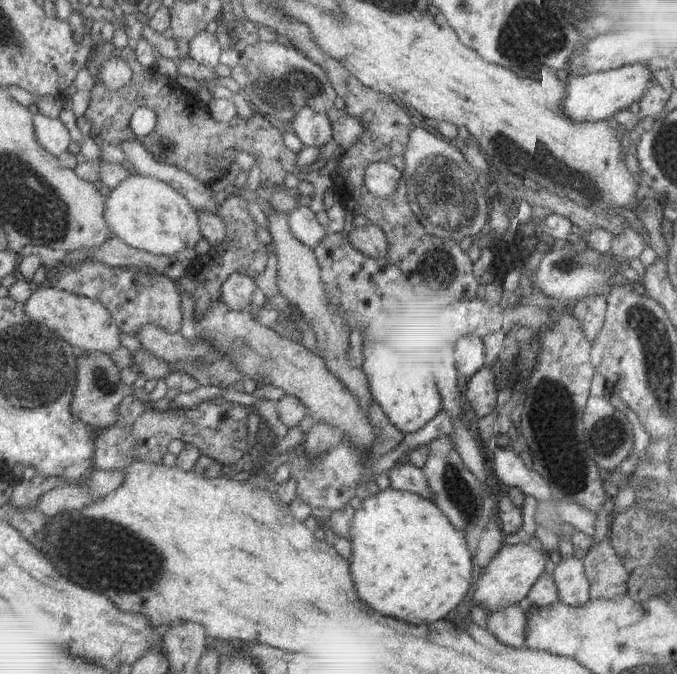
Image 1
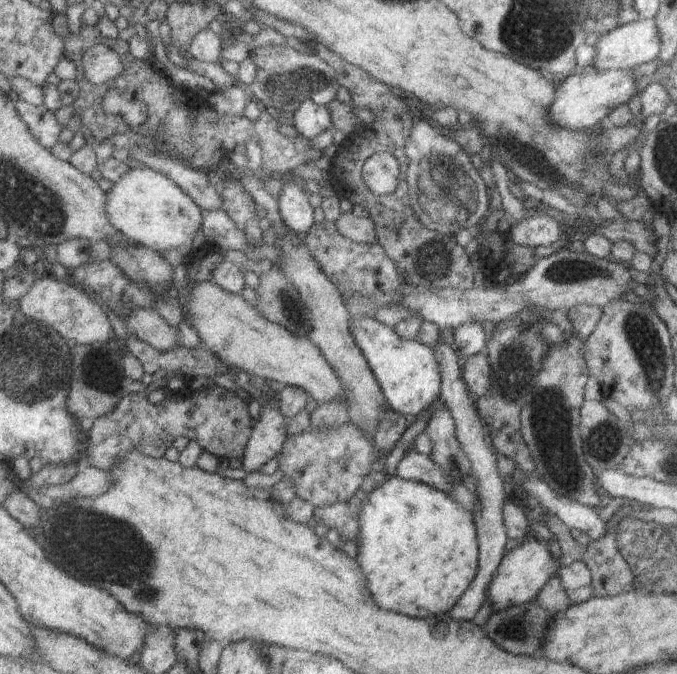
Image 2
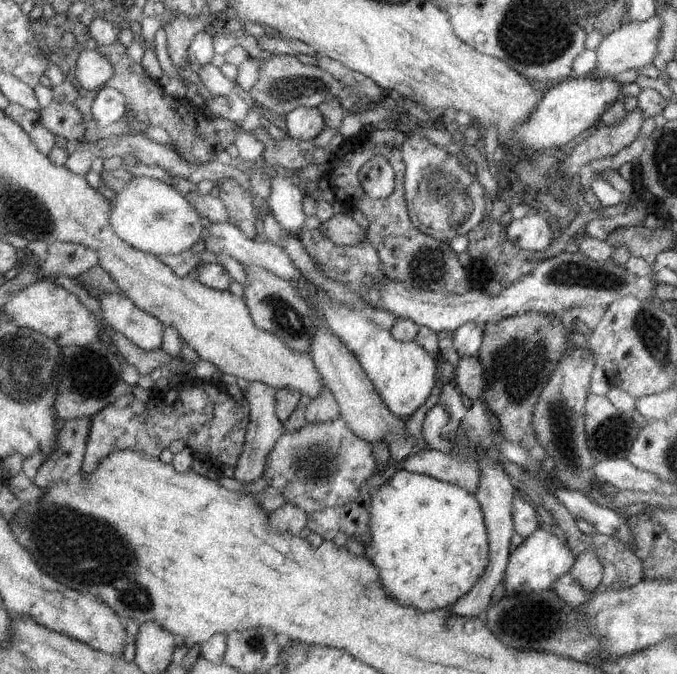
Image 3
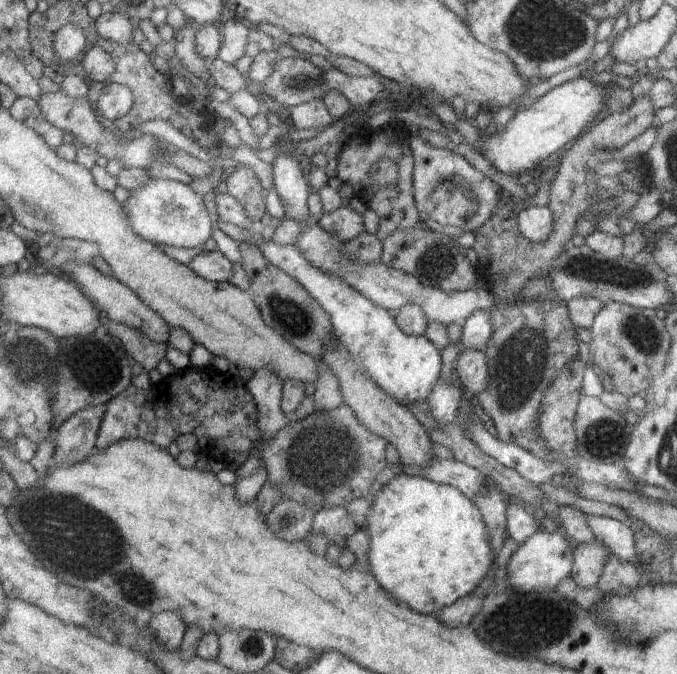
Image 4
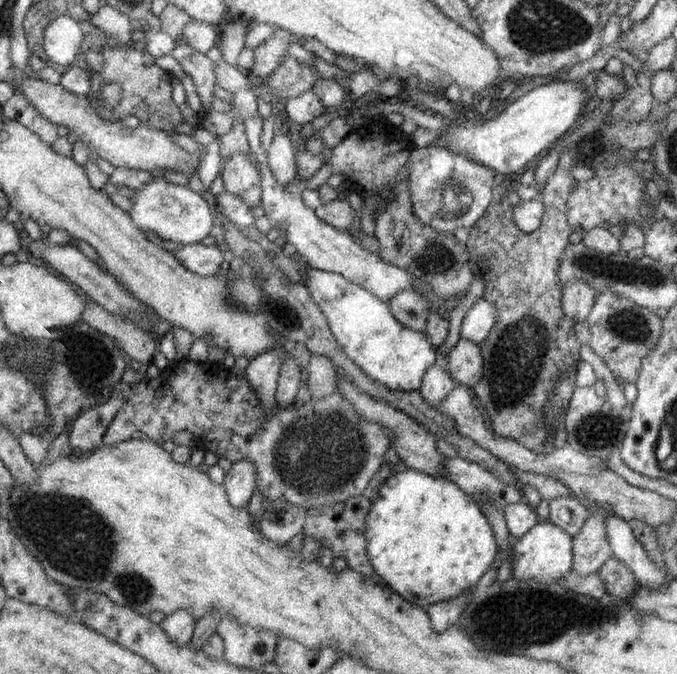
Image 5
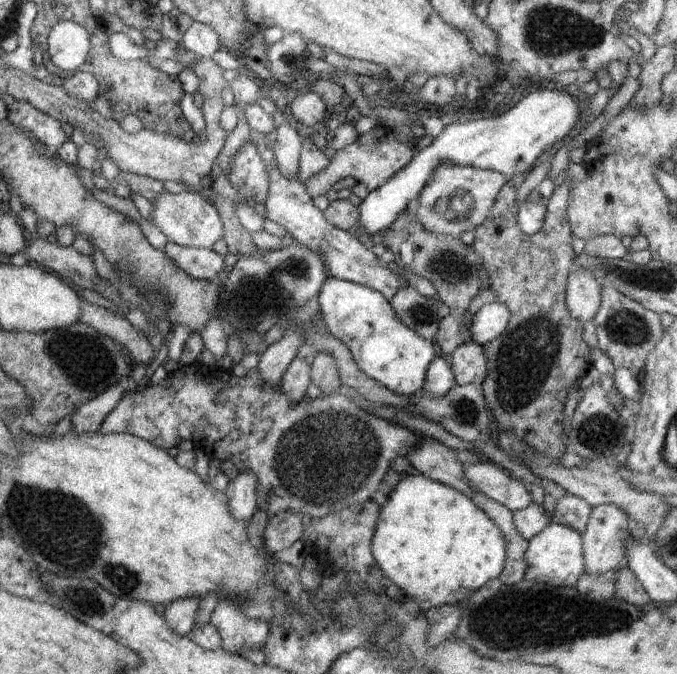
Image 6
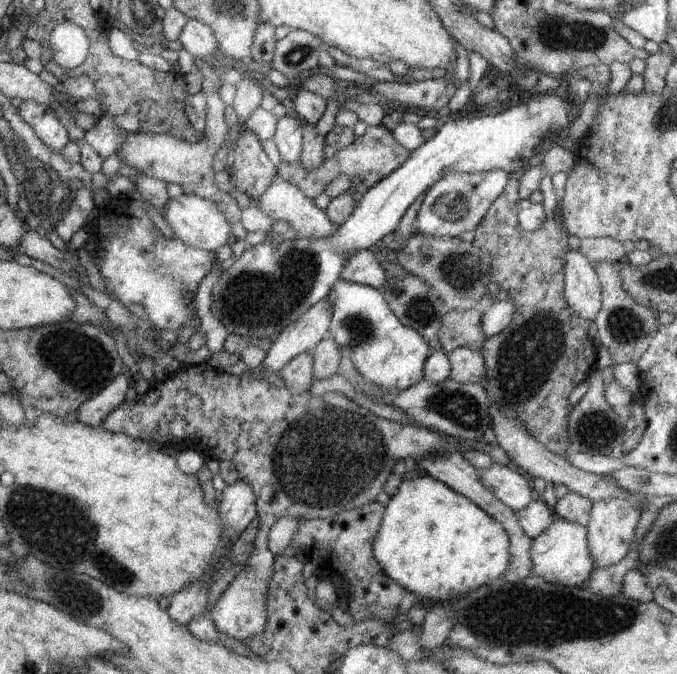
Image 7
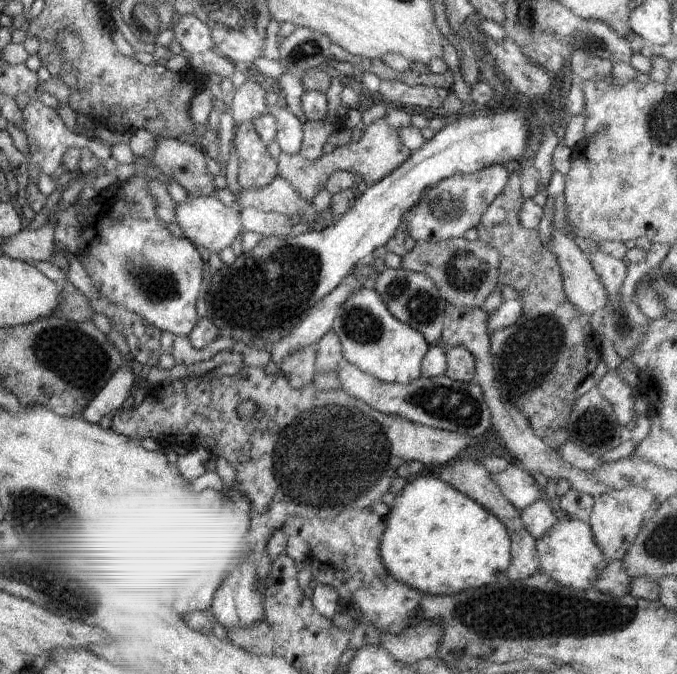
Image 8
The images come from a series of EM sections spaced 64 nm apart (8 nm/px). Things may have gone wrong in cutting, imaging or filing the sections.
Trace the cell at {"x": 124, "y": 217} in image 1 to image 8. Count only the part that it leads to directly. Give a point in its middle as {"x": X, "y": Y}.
{"x": 207, "y": 221}

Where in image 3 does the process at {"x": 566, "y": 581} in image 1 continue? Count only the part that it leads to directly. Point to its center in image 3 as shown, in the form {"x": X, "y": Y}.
{"x": 588, "y": 571}

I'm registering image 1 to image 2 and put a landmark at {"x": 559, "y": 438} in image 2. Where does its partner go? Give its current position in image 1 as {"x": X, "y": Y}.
{"x": 563, "y": 434}

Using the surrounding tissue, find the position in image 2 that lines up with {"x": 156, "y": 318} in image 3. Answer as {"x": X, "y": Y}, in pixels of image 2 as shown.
{"x": 162, "y": 313}

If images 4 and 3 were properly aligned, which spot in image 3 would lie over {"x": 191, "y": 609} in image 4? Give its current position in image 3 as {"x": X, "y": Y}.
{"x": 185, "y": 614}

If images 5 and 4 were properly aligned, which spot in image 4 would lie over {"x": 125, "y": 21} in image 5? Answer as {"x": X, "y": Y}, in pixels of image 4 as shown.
{"x": 130, "y": 25}

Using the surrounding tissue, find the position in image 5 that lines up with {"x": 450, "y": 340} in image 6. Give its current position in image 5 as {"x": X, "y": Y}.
{"x": 445, "y": 336}

